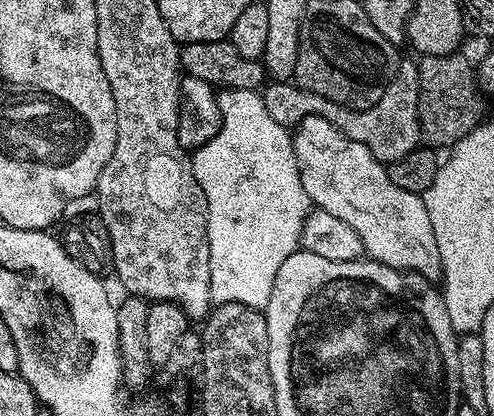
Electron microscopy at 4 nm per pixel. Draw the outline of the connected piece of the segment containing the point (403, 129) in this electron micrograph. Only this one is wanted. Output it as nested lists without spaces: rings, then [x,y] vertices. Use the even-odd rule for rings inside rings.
[[[400,61],[399,71],[393,76],[389,88],[385,88],[385,96],[373,104],[373,108],[351,110],[348,106],[337,104],[333,100],[325,100],[325,96],[317,96],[313,92],[305,92],[295,85],[294,81],[268,81],[261,90],[265,100],[265,109],[269,116],[277,120],[277,124],[288,128],[298,127],[305,116],[321,116],[329,120],[347,138],[357,140],[357,144],[365,144],[369,152],[379,162],[390,164],[401,160],[410,150],[416,149],[420,143],[418,108],[416,106],[419,94],[418,68],[414,61]]]

